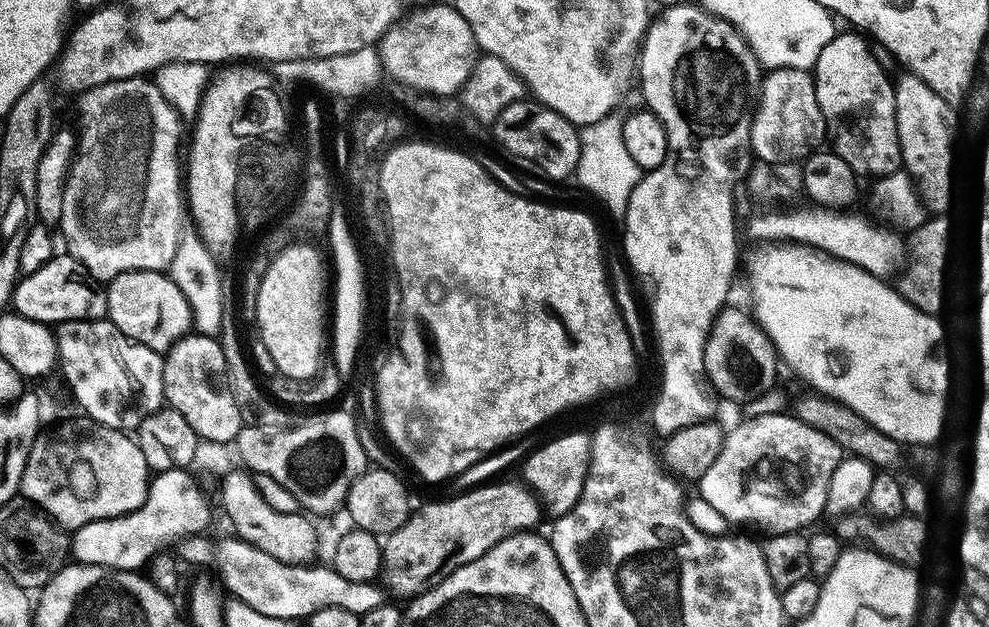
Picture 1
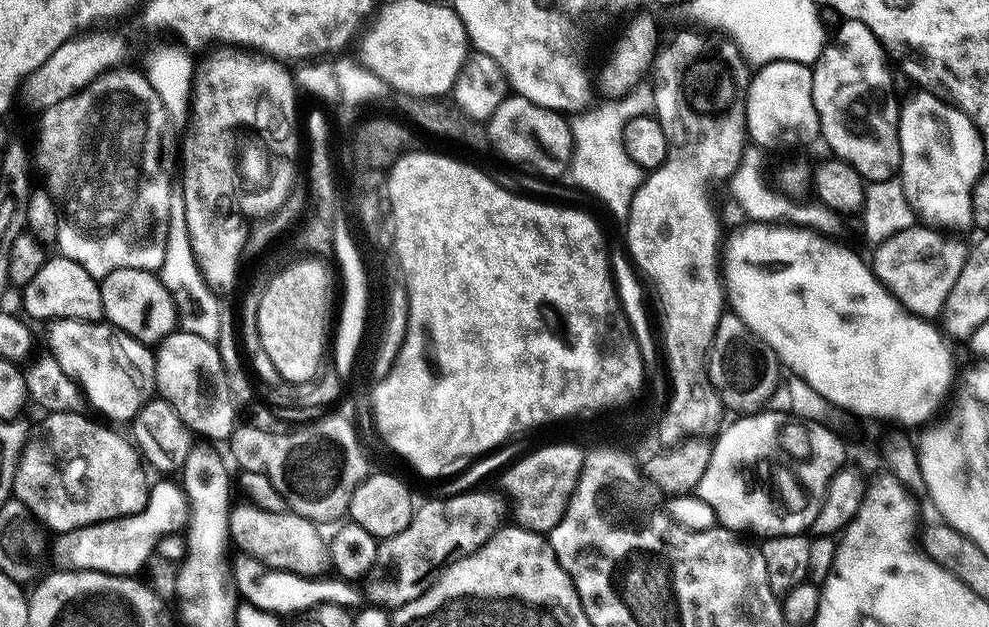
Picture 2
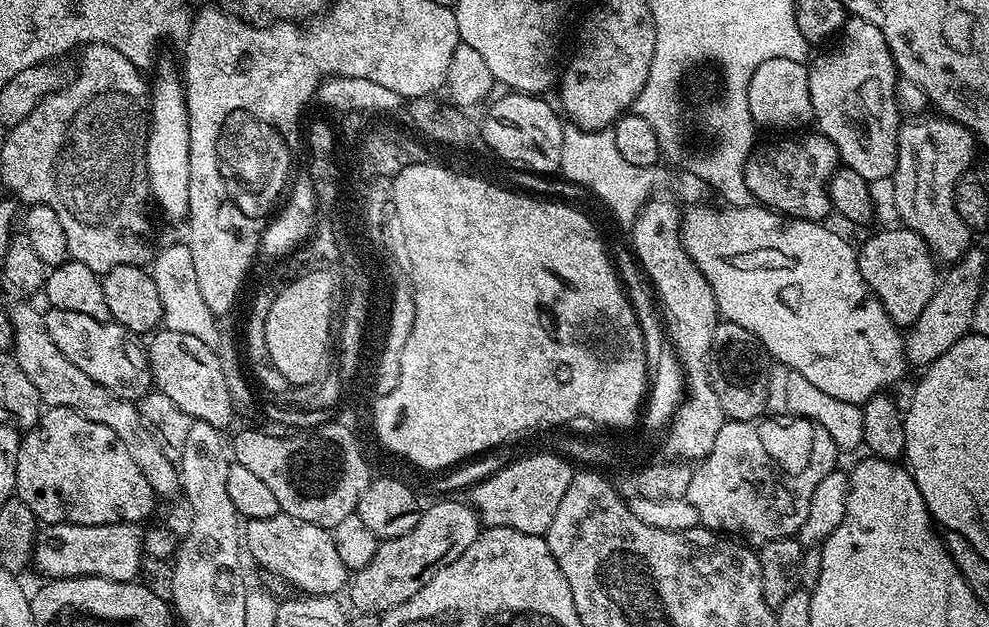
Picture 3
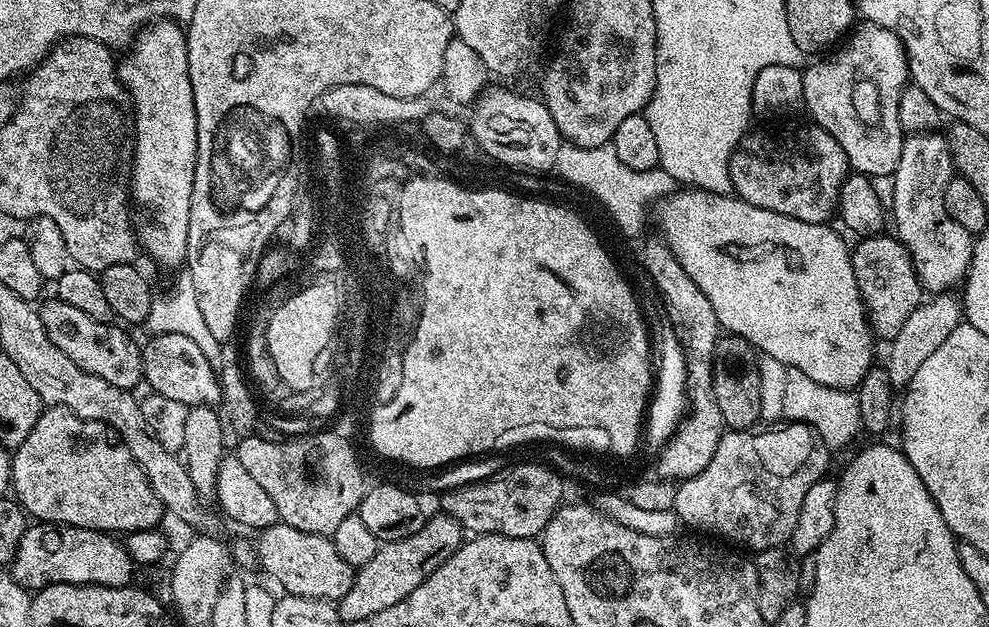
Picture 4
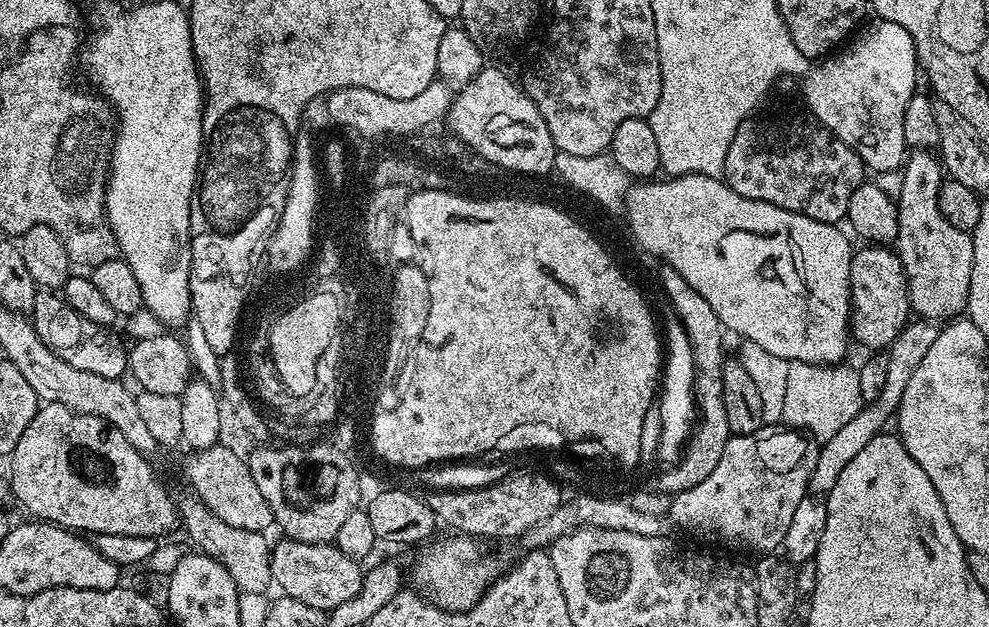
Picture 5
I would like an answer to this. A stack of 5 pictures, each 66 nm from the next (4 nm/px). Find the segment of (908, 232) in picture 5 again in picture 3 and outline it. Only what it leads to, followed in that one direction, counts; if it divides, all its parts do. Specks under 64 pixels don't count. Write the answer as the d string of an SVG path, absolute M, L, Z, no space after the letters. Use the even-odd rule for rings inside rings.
M920 114L901 123L896 171L891 177L892 196L896 199L899 223L918 234L937 261L955 262L970 248L973 229L958 218L954 206L956 183L969 171L973 133L943 114Z

